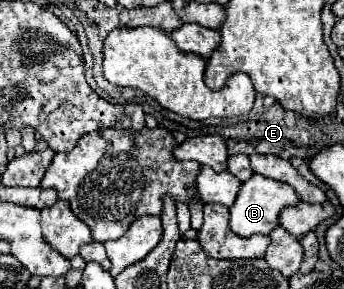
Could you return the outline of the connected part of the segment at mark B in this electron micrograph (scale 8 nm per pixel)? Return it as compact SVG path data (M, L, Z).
M253 174L249 180L245 180L241 184L241 190L233 202L233 206L229 208L229 224L231 230L243 238L253 236L253 234L269 234L279 222L277 216L285 206L293 206L299 202L299 196L295 194L295 190L283 182L277 182L273 178L265 178L265 176L257 176Z

